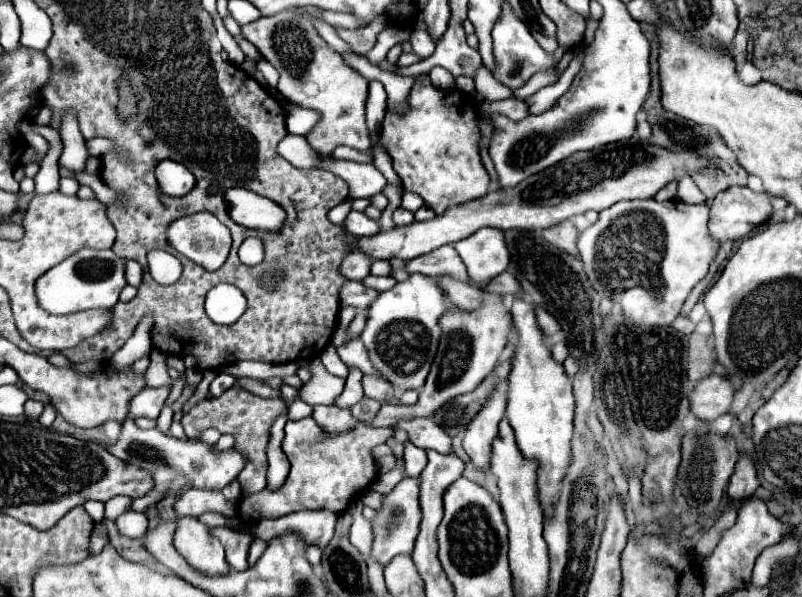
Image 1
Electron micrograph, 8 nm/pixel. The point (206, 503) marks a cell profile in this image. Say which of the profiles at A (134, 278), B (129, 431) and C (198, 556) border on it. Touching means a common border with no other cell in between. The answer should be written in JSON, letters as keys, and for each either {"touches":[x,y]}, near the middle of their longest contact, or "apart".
{"A":"apart","B":{"touches":[205,488]},"C":{"touches":[187,515]}}

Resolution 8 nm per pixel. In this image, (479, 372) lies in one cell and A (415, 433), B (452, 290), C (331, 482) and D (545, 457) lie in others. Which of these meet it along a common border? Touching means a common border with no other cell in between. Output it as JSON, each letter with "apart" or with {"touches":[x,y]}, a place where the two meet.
{"A":{"touches":[412,417]},"B":{"touches":[471,310]},"C":{"touches":[379,426]},"D":{"touches":[511,318]}}

